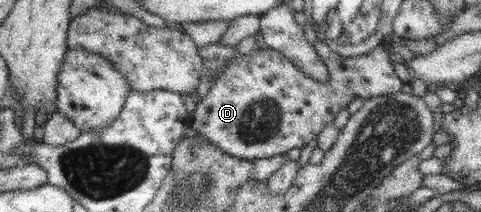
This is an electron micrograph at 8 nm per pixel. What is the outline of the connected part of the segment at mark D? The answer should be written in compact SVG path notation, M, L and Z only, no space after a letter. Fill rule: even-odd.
M317 42L314 47L328 69L328 81L314 81L283 53L272 48L256 50L249 56L230 58L223 72L211 83L208 94L196 104L190 115L190 126L228 156L247 160L264 159L286 154L294 147L301 149L316 138L327 123L333 122L338 112L347 107L352 99L386 96L400 91L404 85L394 71L390 53L381 45L356 57L342 57L324 42Z

